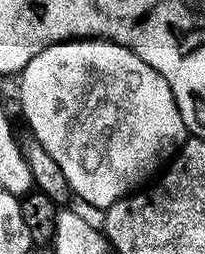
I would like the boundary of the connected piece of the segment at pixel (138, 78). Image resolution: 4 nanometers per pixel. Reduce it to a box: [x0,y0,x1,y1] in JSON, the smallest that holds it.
[17,39,189,211]

